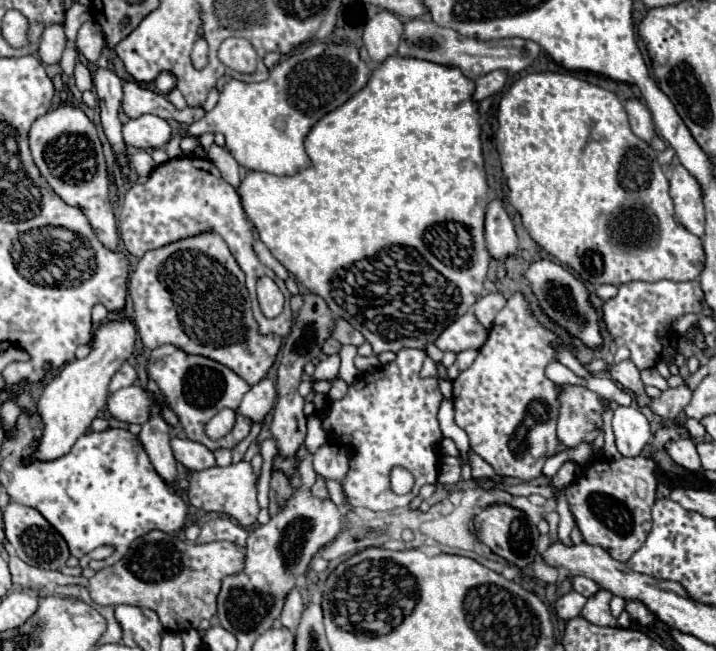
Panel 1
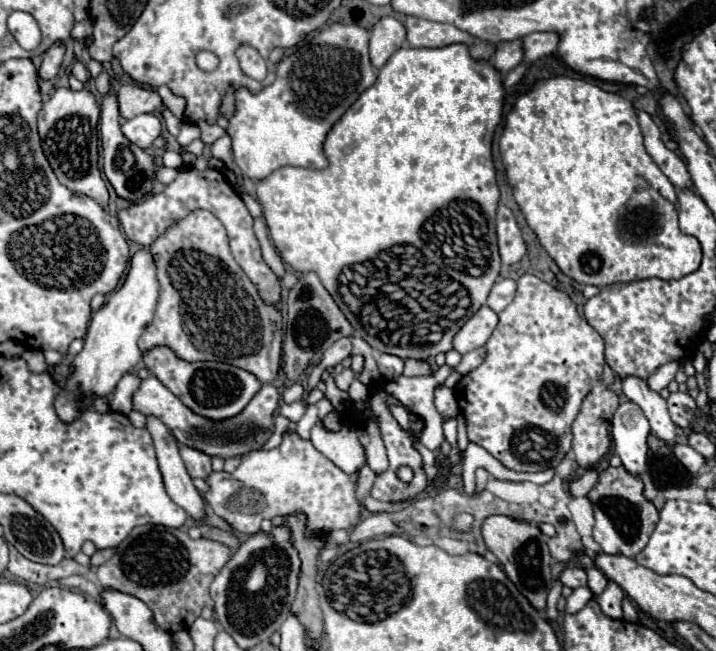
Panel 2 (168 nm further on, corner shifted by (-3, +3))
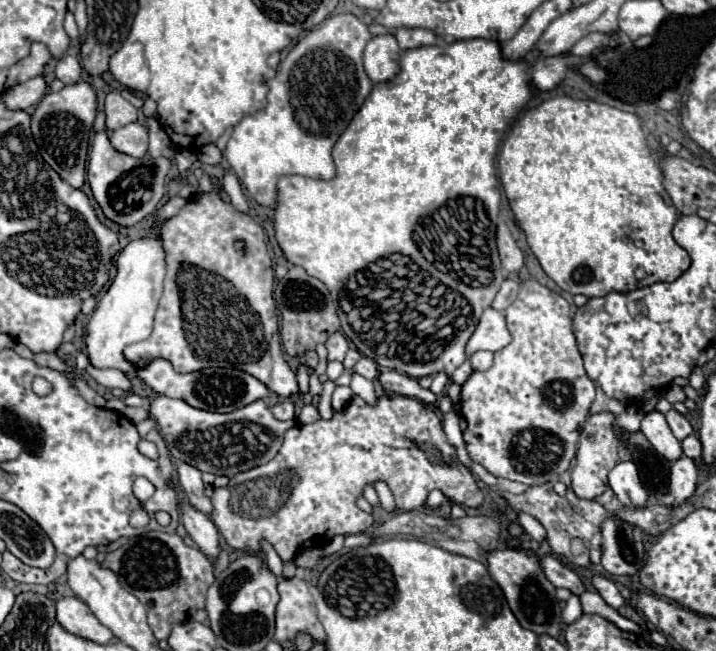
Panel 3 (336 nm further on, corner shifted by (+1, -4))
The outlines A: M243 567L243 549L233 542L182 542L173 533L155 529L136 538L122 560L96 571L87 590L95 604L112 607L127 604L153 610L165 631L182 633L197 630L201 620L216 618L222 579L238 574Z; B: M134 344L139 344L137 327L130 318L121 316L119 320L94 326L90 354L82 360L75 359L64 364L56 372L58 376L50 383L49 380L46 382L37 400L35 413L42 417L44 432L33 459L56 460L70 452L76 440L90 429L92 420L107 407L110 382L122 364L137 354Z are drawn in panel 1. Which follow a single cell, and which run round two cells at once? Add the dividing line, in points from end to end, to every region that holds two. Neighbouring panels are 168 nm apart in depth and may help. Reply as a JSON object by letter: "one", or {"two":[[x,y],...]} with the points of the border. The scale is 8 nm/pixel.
{"A":"one","B":"one"}

